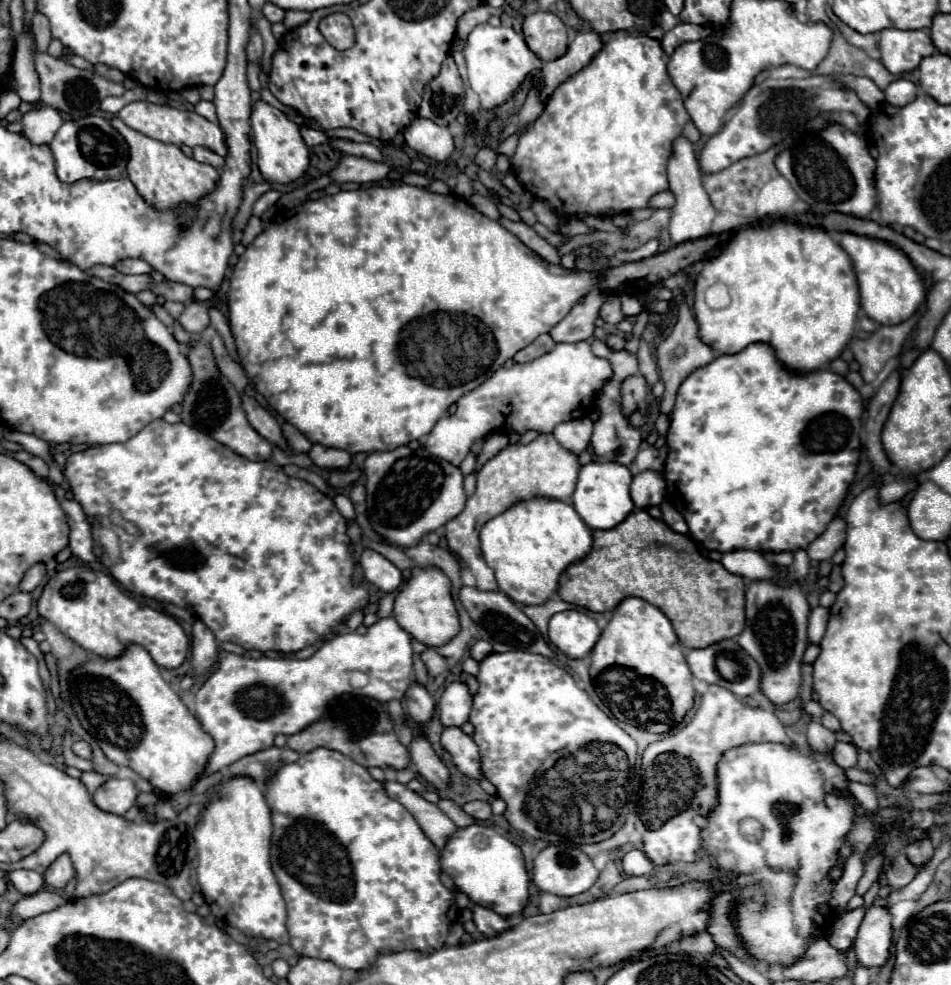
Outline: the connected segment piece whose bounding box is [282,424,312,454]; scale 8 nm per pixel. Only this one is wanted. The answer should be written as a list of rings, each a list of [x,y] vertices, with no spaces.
[[[284,424],[284,426],[282,426],[282,432],[284,432],[284,438],[286,438],[286,442],[290,444],[290,448],[292,448],[294,452],[306,454],[306,452],[312,448],[310,440],[308,440],[302,432],[298,432],[296,428],[292,428],[292,424]]]

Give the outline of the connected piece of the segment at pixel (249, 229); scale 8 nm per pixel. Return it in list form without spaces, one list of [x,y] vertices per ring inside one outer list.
[[[252,216],[244,228],[244,236],[242,236],[242,242],[252,242],[260,232],[262,232],[262,220],[258,216]]]

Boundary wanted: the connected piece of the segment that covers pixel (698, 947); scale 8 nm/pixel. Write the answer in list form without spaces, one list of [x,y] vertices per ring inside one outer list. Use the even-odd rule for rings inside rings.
[[[700,932],[700,934],[694,934],[694,936],[686,936],[686,938],[680,938],[680,948],[682,952],[686,954],[702,954],[702,956],[710,956],[710,954],[716,954],[716,942],[712,940],[712,936],[708,936],[708,932]]]

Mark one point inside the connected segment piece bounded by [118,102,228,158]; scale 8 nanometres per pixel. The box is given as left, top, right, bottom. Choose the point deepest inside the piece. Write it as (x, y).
(178, 127)

